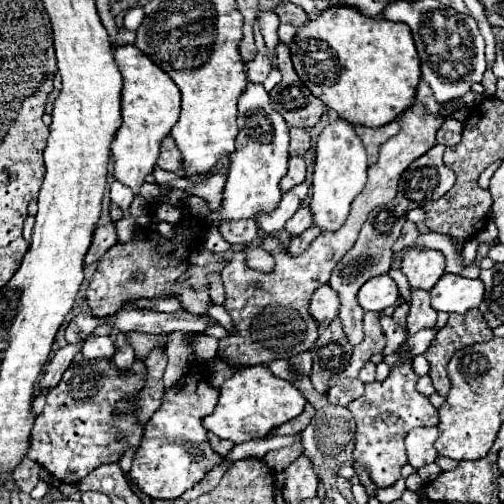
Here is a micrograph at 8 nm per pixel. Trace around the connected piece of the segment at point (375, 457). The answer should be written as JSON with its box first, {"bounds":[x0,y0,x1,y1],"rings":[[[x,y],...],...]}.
{"bounds":[347,342,439,488],"rings":[[[405,342],[397,348],[397,354],[401,356],[401,362],[391,368],[391,374],[383,382],[365,384],[363,396],[347,404],[347,410],[351,410],[357,422],[353,458],[367,470],[377,488],[391,486],[401,478],[401,468],[407,464],[403,444],[407,432],[415,426],[437,426],[439,422],[439,410],[429,402],[427,396],[417,392],[419,376],[413,370],[413,360]]]}

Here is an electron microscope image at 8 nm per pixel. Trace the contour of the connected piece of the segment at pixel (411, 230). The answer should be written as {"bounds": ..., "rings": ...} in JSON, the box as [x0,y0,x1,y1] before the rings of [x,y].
{"bounds":[393,220,419,254],"rings":[[[407,220],[405,226],[403,226],[403,230],[401,230],[401,236],[399,236],[397,242],[393,244],[393,252],[397,254],[397,252],[401,252],[401,250],[413,246],[417,238],[419,238],[419,230],[417,230],[417,226],[415,226],[411,220]]]}

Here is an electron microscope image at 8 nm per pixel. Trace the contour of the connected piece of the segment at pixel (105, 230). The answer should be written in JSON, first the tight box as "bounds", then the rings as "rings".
{"bounds":[85,224,117,264],"rings":[[[115,224],[109,226],[99,226],[95,228],[89,252],[85,254],[85,264],[91,264],[95,260],[99,260],[113,244],[117,242],[117,234],[115,234]]]}

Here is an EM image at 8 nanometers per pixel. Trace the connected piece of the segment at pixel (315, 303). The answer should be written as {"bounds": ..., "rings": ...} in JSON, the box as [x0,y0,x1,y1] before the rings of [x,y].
{"bounds":[309,284,341,328],"rings":[[[329,284],[319,286],[319,290],[315,290],[315,294],[311,296],[309,302],[309,314],[319,322],[321,328],[329,326],[329,322],[337,316],[341,302],[339,296],[335,294],[335,290]]]}

